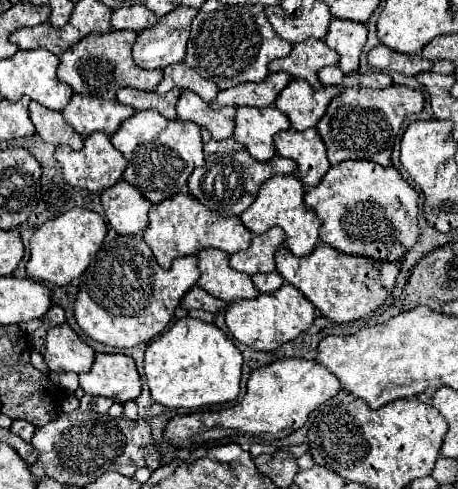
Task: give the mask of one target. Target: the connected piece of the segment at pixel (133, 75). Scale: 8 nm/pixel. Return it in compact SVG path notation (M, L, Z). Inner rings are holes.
M109 31L109 33L91 33L73 45L69 51L61 55L61 63L57 69L57 77L73 87L75 93L101 97L101 99L115 99L115 93L123 87L135 87L145 91L155 91L153 87L159 85L163 77L163 69L139 69L131 57L131 47L137 39L135 31Z

